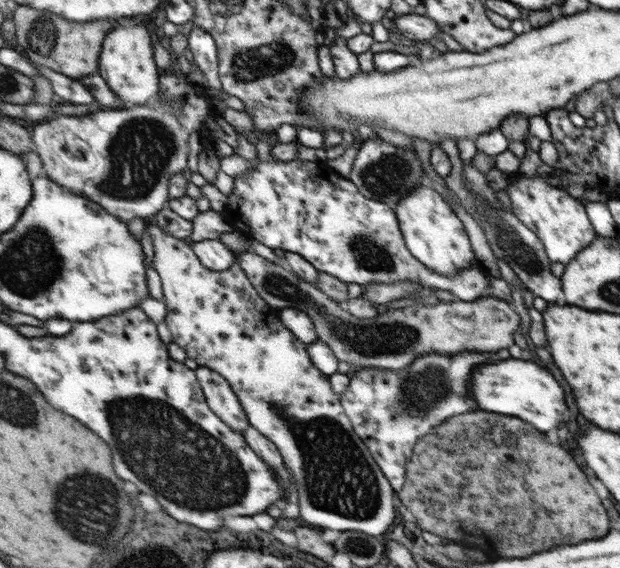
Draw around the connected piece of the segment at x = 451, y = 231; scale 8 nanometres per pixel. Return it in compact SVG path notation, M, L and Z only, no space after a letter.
M417 186L405 198L397 202L394 213L397 215L398 226L407 249L427 268L443 274L447 278L455 277L469 269L469 262L473 260L473 252L467 240L467 234L459 222L459 218L449 210L449 206L433 192L431 188Z

